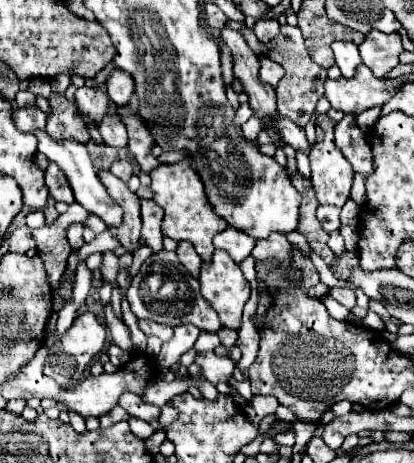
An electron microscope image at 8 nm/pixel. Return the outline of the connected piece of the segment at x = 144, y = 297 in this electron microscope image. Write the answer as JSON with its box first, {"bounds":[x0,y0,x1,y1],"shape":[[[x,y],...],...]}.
{"bounds":[126,252,222,332],"shape":[[[166,252],[156,254],[154,258],[154,270],[140,270],[134,282],[128,288],[126,294],[132,312],[138,318],[154,320],[154,322],[164,322],[170,326],[180,326],[180,324],[194,324],[204,332],[218,332],[222,328],[218,314],[208,306],[204,296],[200,294],[200,284],[194,280],[186,268],[182,268],[176,252]]]}

